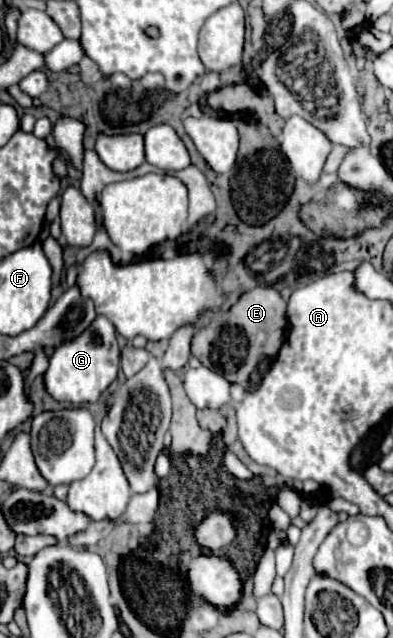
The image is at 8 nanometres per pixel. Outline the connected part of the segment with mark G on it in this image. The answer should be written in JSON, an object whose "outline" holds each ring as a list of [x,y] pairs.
{"outline":[[[97,316],[91,326],[79,336],[65,340],[61,346],[53,350],[49,356],[49,368],[43,374],[43,386],[47,394],[59,402],[71,404],[89,404],[99,400],[103,390],[119,374],[119,342],[113,324],[105,320],[105,316]]]}

